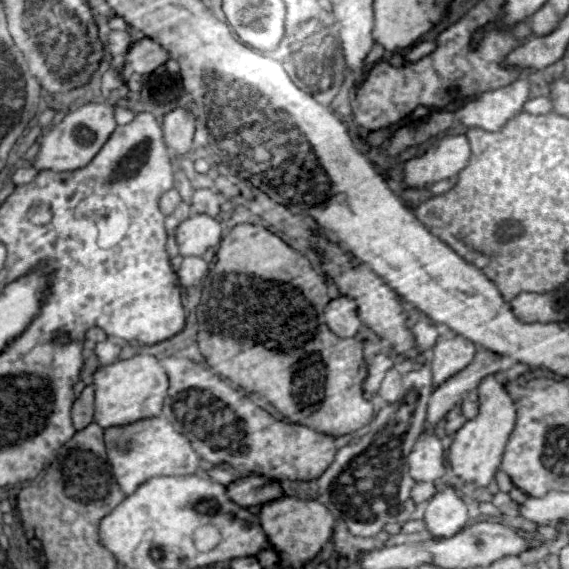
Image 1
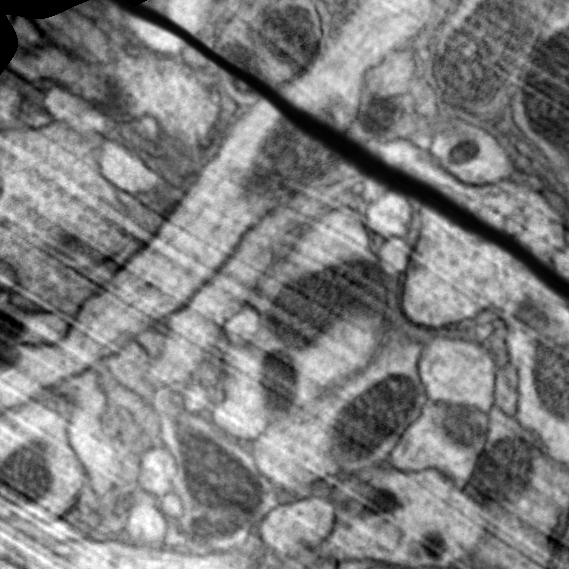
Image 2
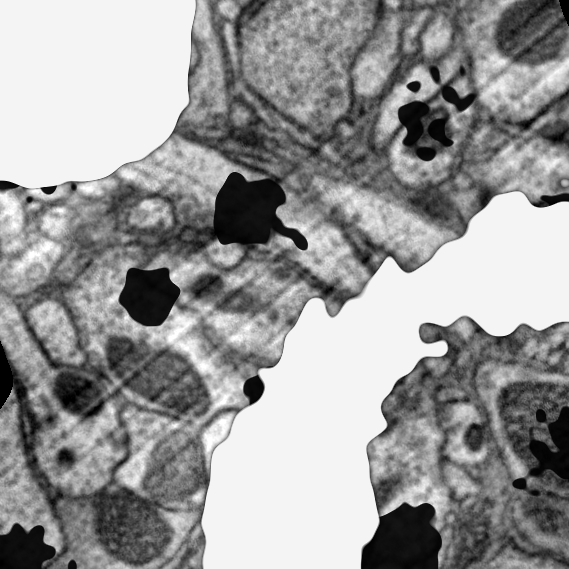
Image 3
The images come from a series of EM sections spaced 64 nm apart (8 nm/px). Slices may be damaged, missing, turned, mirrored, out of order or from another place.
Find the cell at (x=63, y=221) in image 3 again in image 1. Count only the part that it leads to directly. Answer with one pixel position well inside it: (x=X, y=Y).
(x=422, y=492)

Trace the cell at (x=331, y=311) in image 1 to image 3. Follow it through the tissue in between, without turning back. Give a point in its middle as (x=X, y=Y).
(x=226, y=253)

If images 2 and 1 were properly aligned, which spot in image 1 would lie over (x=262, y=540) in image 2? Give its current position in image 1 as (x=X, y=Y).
(x=332, y=534)

